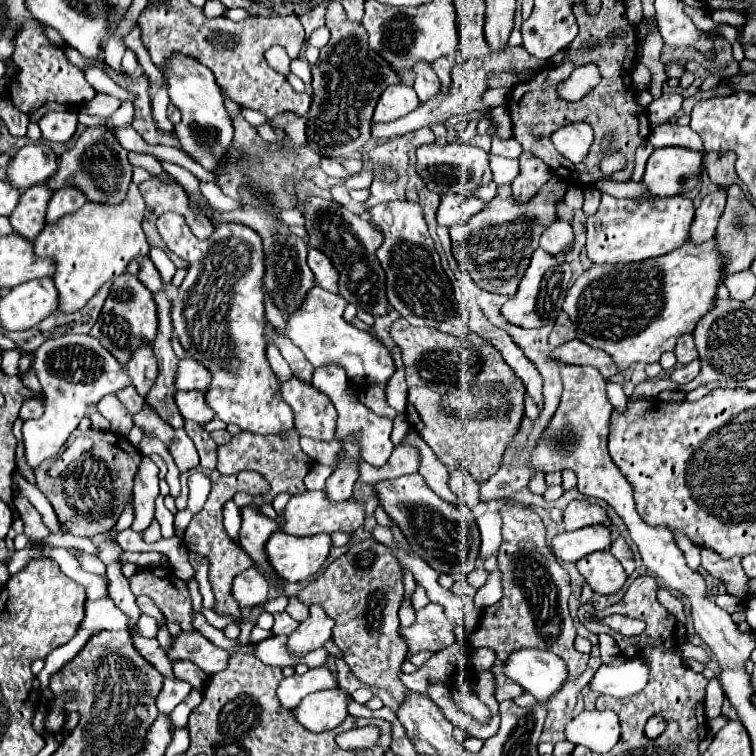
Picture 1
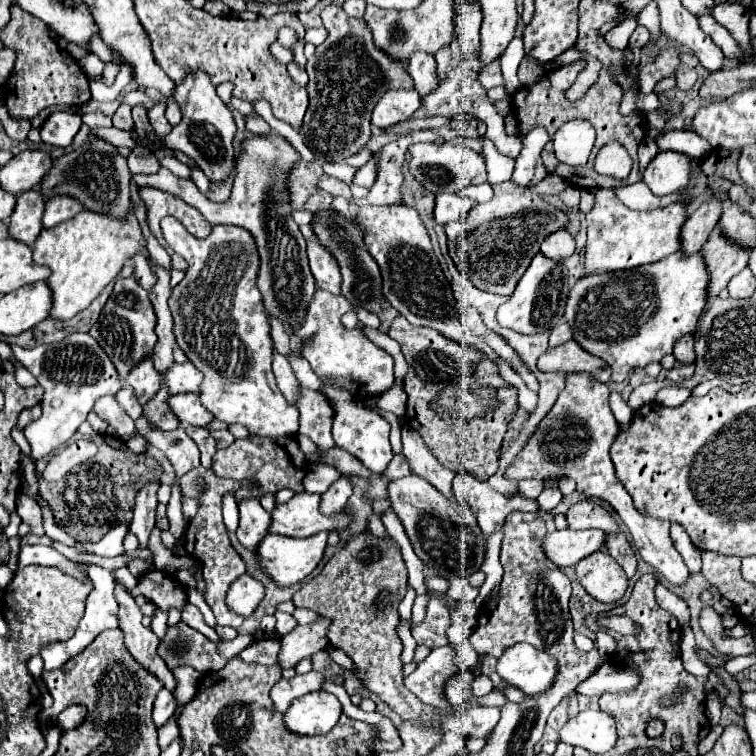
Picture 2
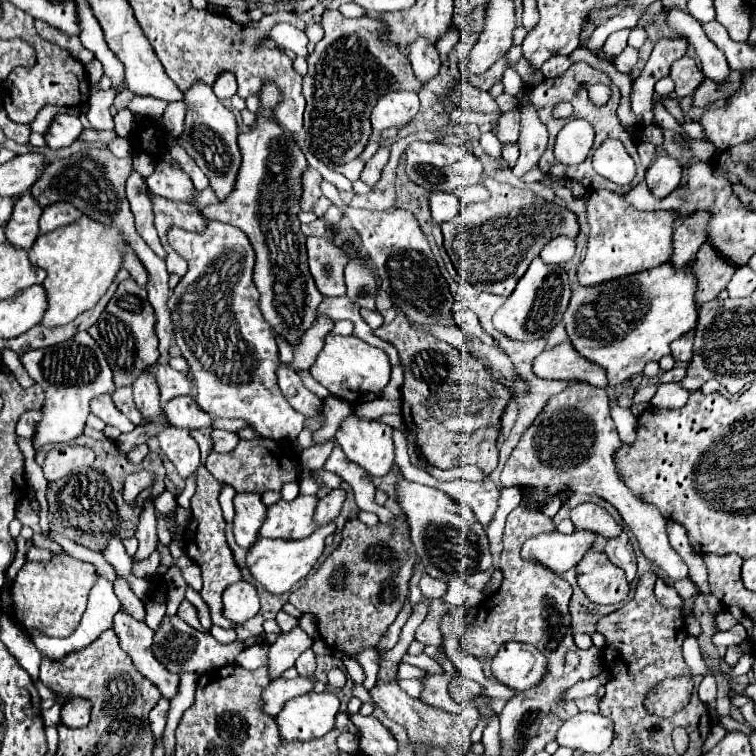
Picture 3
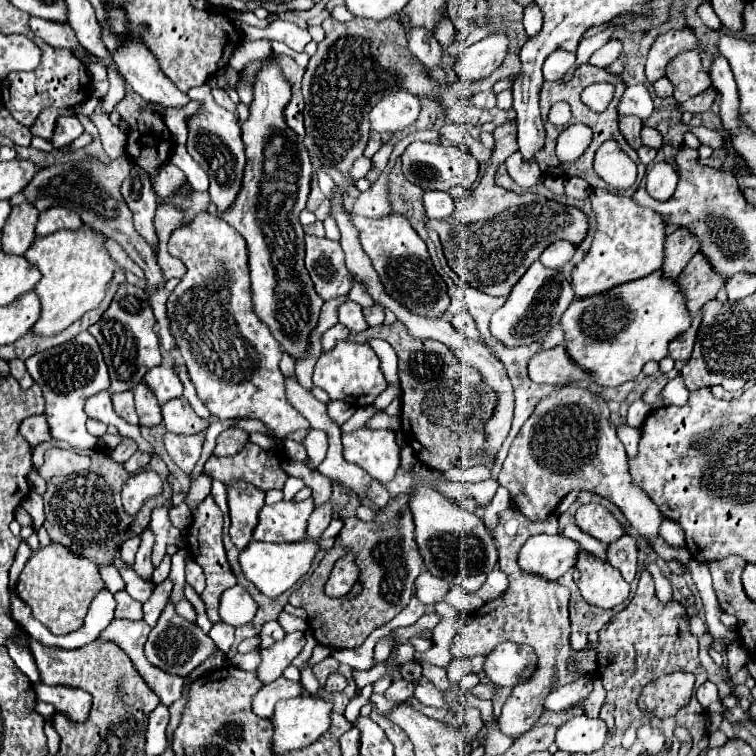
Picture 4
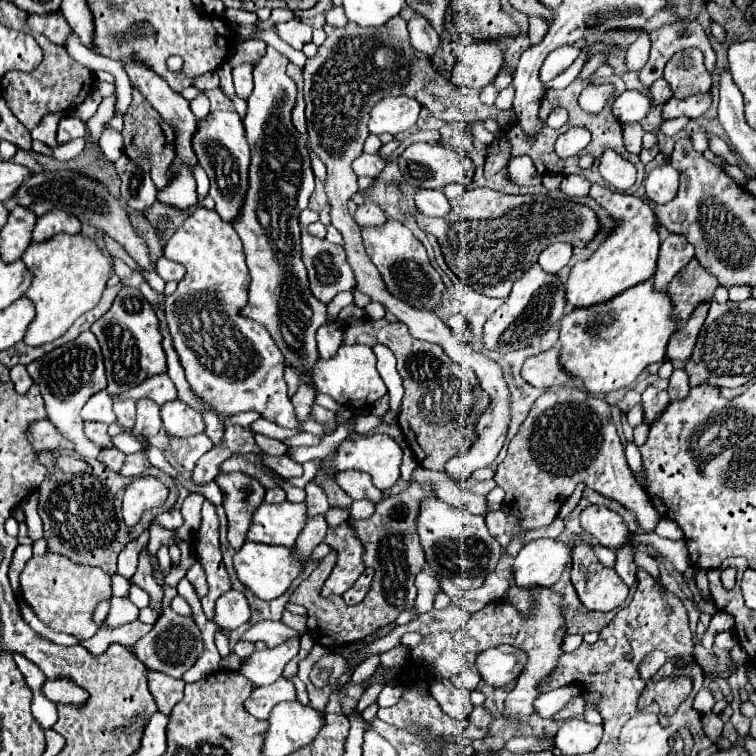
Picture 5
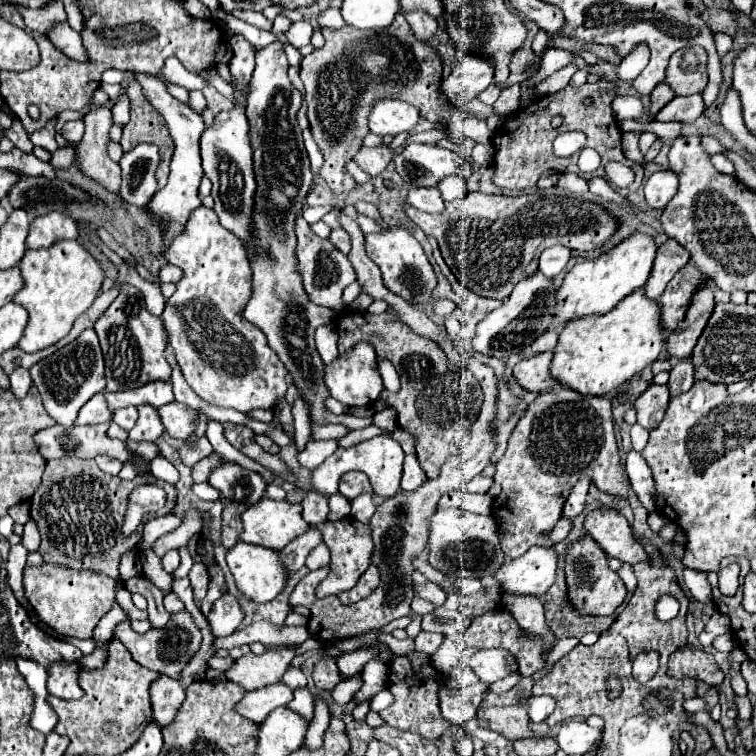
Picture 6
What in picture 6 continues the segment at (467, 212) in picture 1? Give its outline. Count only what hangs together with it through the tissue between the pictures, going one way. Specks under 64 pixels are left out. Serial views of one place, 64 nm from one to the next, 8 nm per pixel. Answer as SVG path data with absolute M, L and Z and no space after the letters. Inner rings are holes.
M414 188L408 194L408 204L422 210L422 212L444 212L444 200L438 192L438 188Z

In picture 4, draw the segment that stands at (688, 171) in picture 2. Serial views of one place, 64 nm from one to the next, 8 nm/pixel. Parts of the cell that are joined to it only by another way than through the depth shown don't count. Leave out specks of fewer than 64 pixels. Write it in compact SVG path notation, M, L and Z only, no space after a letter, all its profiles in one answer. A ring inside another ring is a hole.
M658 162L654 168L646 174L646 188L656 200L668 200L678 184L678 172L668 162Z

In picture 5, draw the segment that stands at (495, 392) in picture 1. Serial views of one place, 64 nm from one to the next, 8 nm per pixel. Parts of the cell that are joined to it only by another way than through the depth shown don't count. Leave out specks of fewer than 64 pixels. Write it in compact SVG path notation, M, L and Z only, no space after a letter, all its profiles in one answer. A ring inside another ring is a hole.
M364 320L362 324L348 326L344 332L344 344L374 346L374 340L386 344L398 360L398 374L404 380L398 426L404 438L412 440L408 446L424 468L444 470L444 464L452 456L460 454L460 450L468 450L476 442L476 422L488 408L488 394L480 388L474 370L464 370L452 362L442 346L412 338L402 322L390 324L386 320Z

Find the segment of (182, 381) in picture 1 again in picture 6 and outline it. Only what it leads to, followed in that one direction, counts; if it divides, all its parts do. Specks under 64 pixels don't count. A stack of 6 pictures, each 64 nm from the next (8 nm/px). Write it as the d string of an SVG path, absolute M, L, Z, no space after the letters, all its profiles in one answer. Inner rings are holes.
M154 380L154 382L148 382L134 390L104 392L104 394L106 394L108 406L112 408L112 412L118 408L124 408L124 406L138 406L138 404L152 404L152 406L160 408L174 400L172 384L164 382L164 380Z

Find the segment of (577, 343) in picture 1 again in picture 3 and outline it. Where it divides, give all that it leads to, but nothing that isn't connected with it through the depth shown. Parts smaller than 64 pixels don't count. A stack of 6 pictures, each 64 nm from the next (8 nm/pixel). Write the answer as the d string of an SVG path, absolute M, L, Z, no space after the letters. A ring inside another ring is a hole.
M570 342L546 348L534 360L534 372L536 376L548 380L584 380L600 388L608 386L604 368L580 356Z

